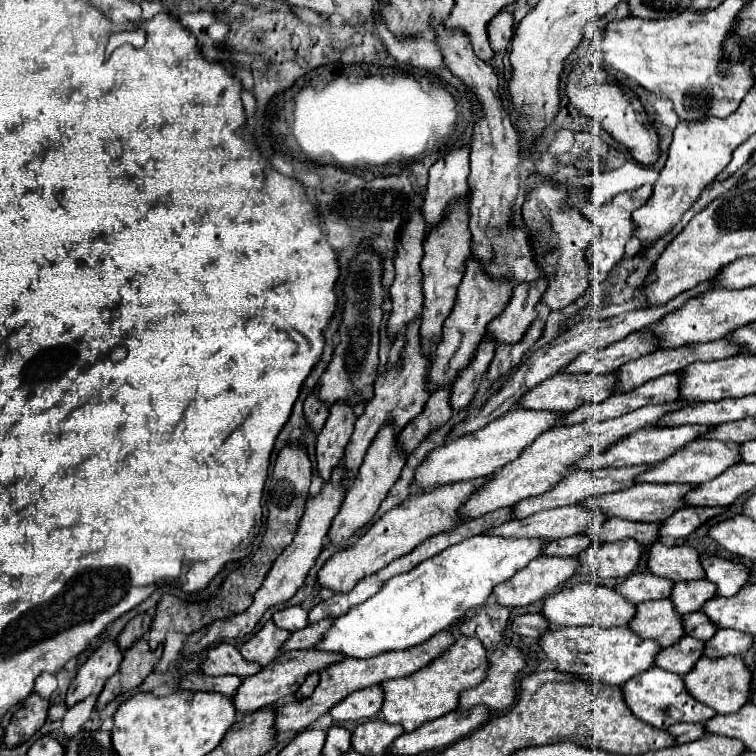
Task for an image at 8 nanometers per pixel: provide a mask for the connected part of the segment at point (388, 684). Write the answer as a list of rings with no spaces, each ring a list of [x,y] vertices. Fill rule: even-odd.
[[[460,637],[450,649],[430,661],[428,667],[422,667],[404,679],[390,679],[380,683],[384,691],[382,715],[388,723],[402,725],[404,731],[416,731],[420,725],[454,711],[458,703],[458,693],[478,685],[484,679],[486,669],[488,661],[482,643],[474,637]]]

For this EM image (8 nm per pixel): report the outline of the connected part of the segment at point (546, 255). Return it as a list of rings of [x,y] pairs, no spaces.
[[[542,181],[530,189],[528,199],[522,205],[522,219],[530,229],[538,265],[548,277],[548,289],[542,297],[542,303],[550,309],[562,309],[582,297],[584,291],[590,287],[588,277],[592,273],[592,265],[588,265],[586,259],[586,249],[592,237],[592,225],[580,215],[578,207],[562,211],[560,203],[564,201],[564,197],[566,189],[558,189],[548,181]]]

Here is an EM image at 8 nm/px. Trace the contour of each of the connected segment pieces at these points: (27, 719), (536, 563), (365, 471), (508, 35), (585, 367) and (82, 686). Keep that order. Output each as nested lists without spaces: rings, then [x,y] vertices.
[[[30,693],[26,701],[22,701],[14,711],[10,725],[4,733],[4,745],[16,747],[28,741],[44,725],[48,715],[48,705],[50,705],[48,699],[40,697],[38,693]]]
[[[538,557],[532,559],[516,577],[494,589],[498,605],[524,607],[554,593],[558,585],[578,571],[576,557]]]
[[[380,429],[380,437],[376,437],[376,441],[372,441],[372,449],[368,449],[368,457],[364,457],[364,465],[360,465],[360,473],[356,473],[356,481],[352,483],[352,489],[348,489],[348,493],[342,501],[340,513],[332,521],[328,539],[336,541],[336,543],[348,541],[356,529],[370,523],[372,515],[376,513],[378,505],[386,497],[388,489],[400,477],[404,463],[406,463],[406,459],[404,459],[404,453],[400,453],[398,437],[396,437],[396,441],[392,441],[392,429]]]
[[[502,11],[498,13],[490,23],[488,23],[488,35],[490,35],[490,45],[494,53],[508,51],[514,35],[514,19],[510,13]]]
[[[648,331],[632,333],[624,341],[618,341],[616,345],[608,345],[604,349],[588,349],[572,361],[572,365],[566,365],[562,373],[596,373],[596,375],[608,375],[620,365],[642,357],[646,353],[656,351],[656,341]]]
[[[104,639],[102,645],[78,669],[78,675],[74,677],[68,689],[66,705],[70,707],[78,701],[84,701],[92,693],[100,693],[106,679],[110,679],[118,671],[120,661],[122,661],[122,651],[116,639]]]

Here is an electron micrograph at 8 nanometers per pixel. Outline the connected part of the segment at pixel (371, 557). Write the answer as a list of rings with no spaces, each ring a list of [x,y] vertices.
[[[476,479],[476,481],[464,481],[464,483],[454,483],[454,485],[444,485],[440,489],[432,489],[426,491],[422,495],[416,497],[408,497],[406,501],[402,501],[398,507],[390,509],[388,513],[384,513],[378,521],[374,521],[366,533],[354,541],[350,547],[336,551],[318,571],[318,587],[320,589],[328,589],[332,593],[348,593],[354,589],[354,585],[364,579],[366,575],[374,575],[380,569],[384,569],[388,563],[392,563],[394,559],[410,553],[416,545],[420,545],[424,539],[448,531],[452,527],[456,527],[460,523],[456,509],[468,499],[468,495],[472,495],[480,485],[484,483],[484,479]]]

